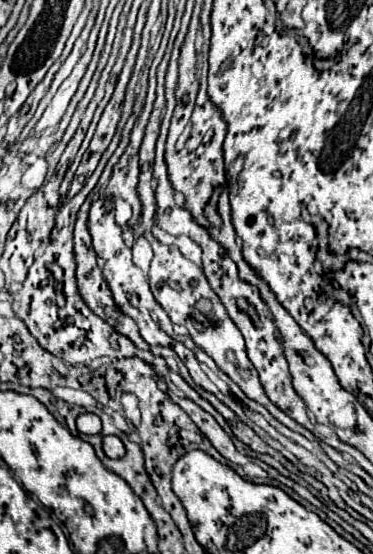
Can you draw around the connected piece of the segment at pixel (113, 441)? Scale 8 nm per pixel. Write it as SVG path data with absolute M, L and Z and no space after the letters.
M105 435L103 437L103 451L109 459L121 459L125 455L125 445L117 435Z

